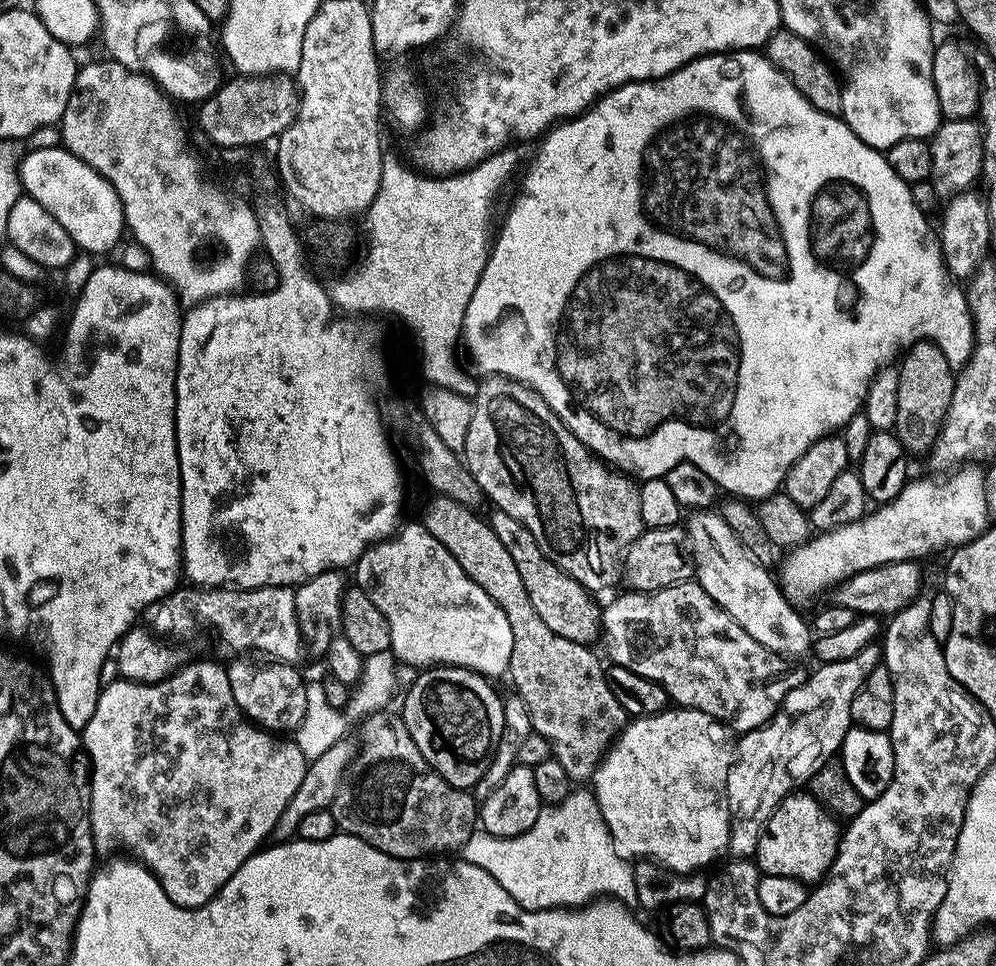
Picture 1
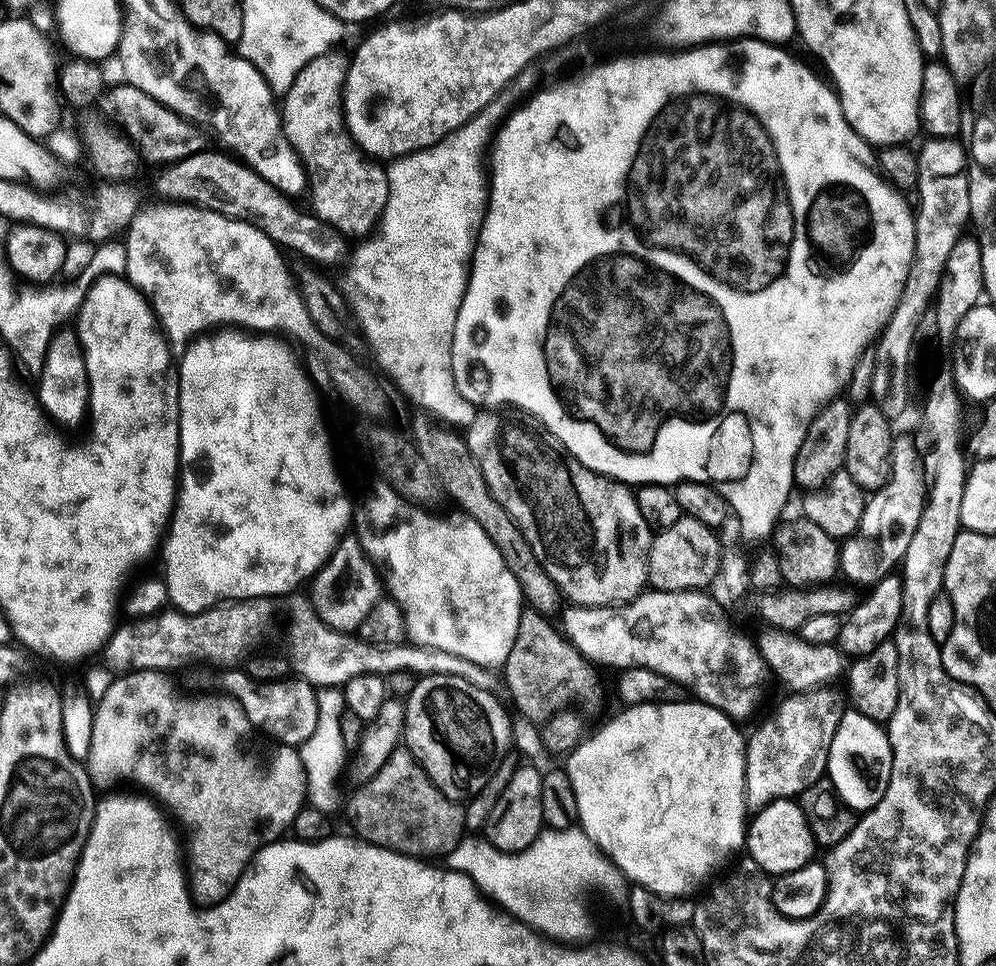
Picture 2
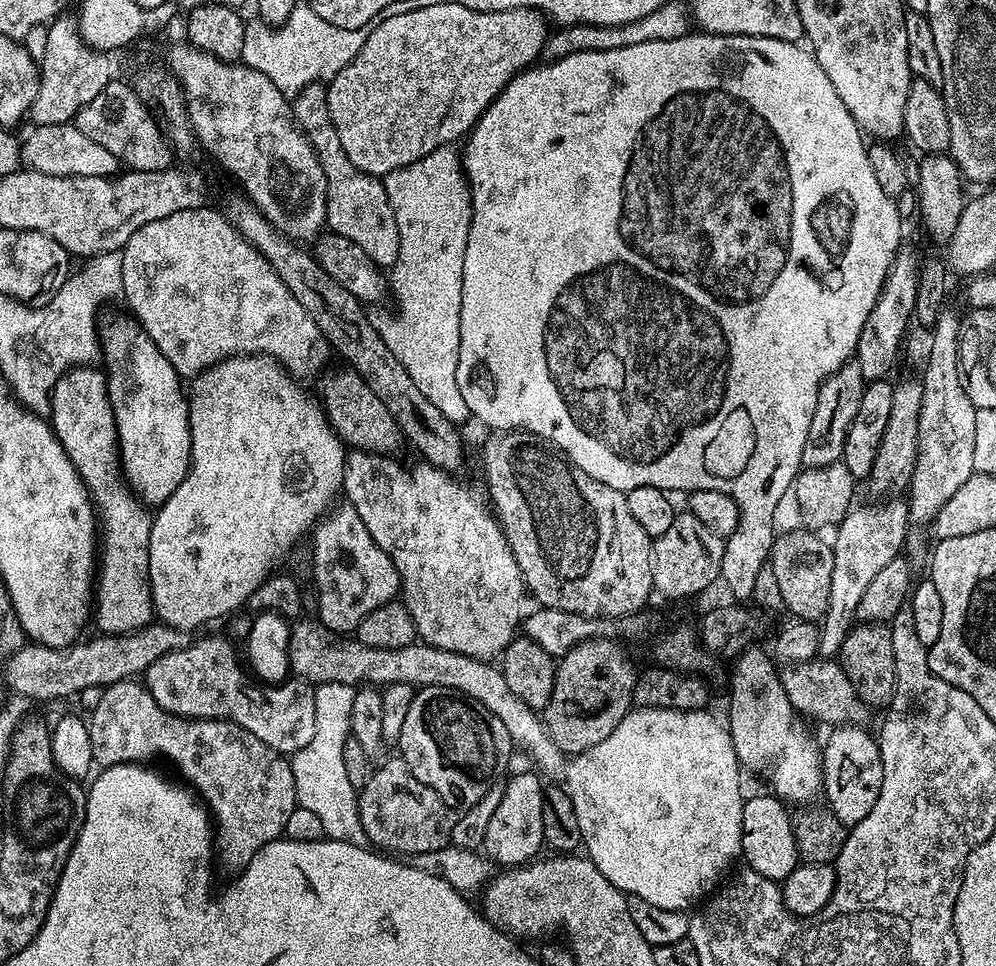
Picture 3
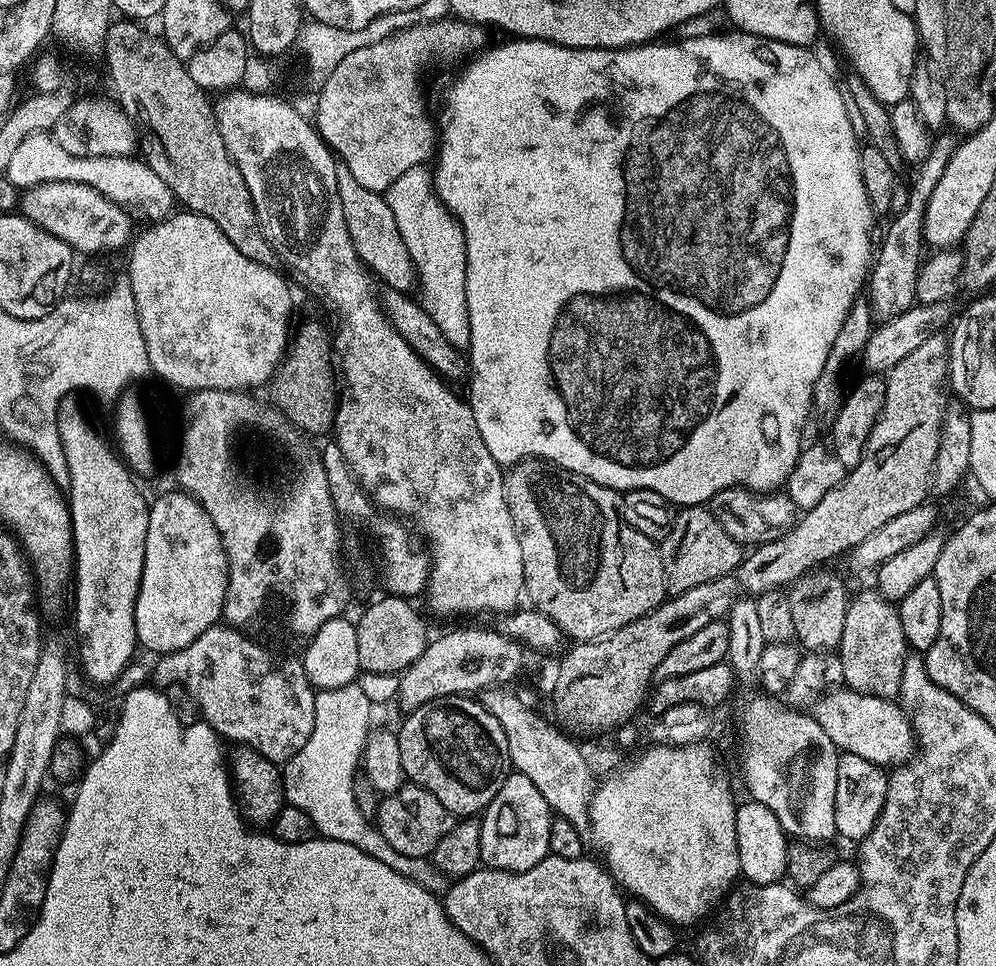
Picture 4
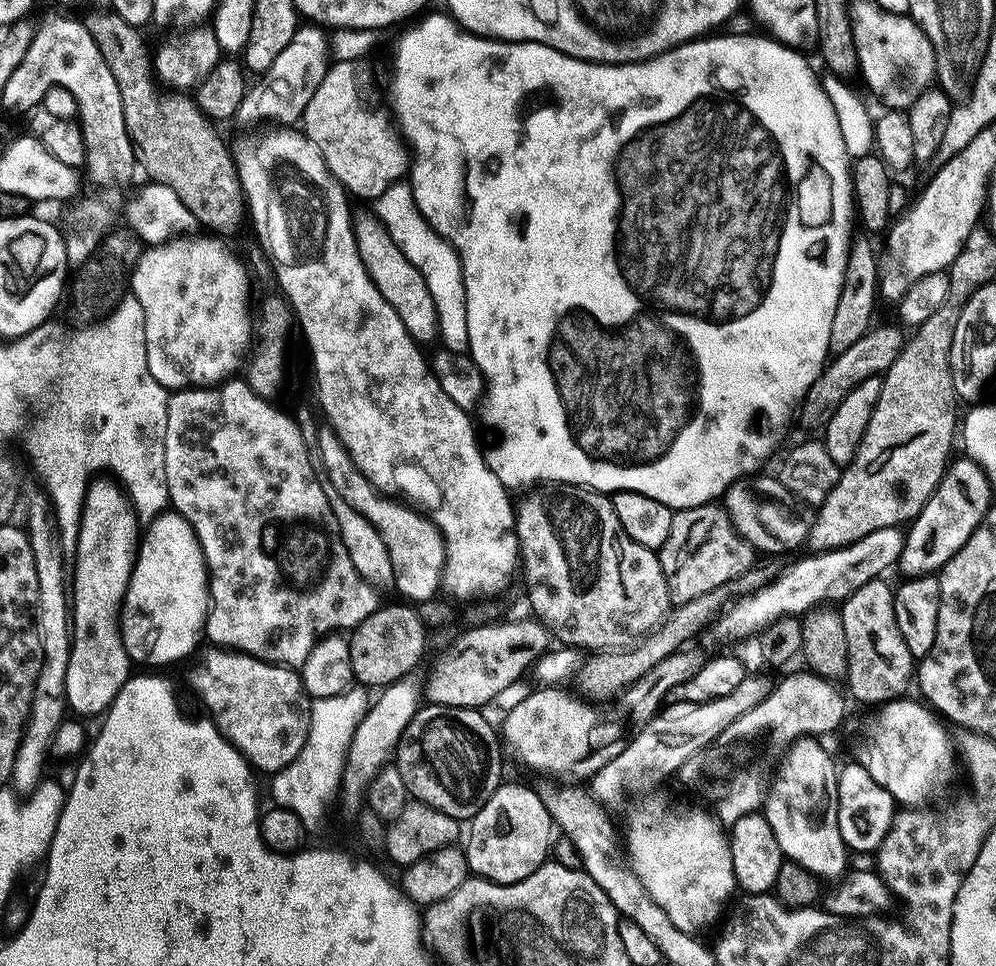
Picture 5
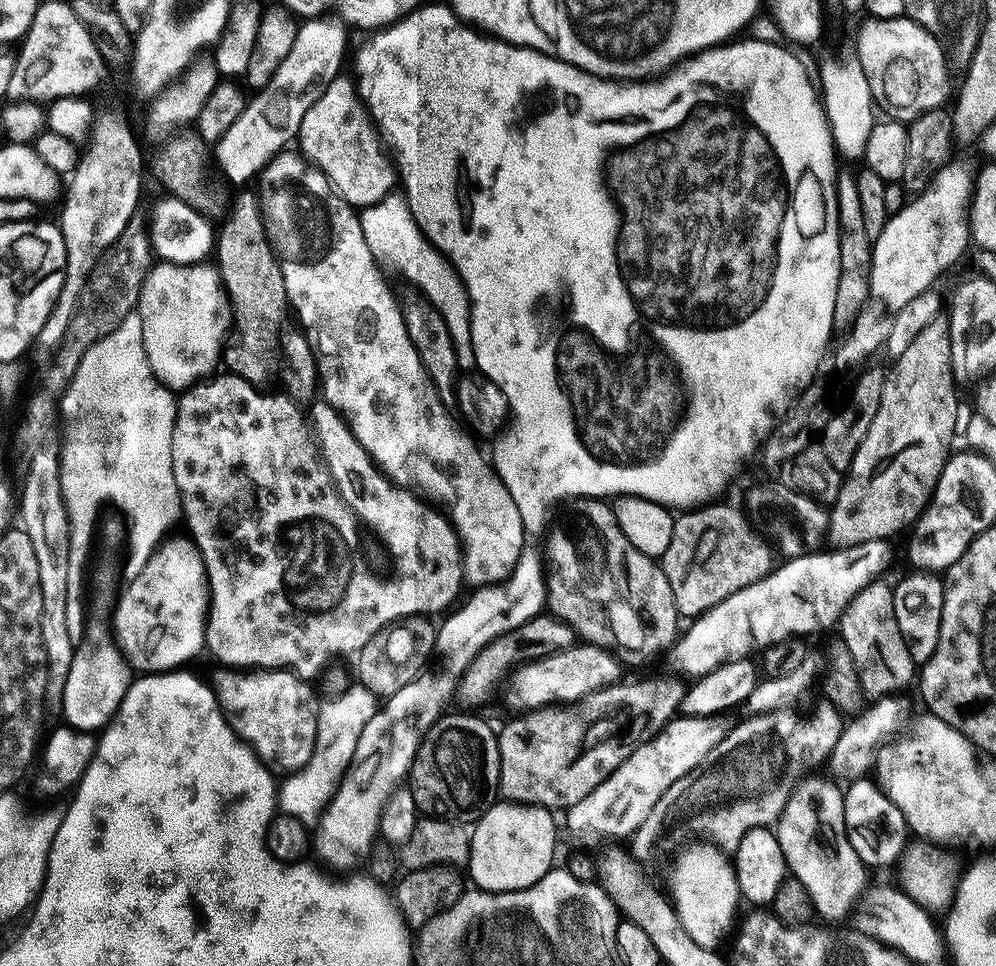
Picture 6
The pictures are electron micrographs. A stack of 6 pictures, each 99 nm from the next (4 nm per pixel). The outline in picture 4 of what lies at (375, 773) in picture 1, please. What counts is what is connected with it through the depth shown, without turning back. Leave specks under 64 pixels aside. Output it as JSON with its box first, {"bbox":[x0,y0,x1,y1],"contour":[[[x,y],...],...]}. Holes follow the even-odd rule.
{"bbox":[374,782,454,857],"contour":[[[404,782],[396,792],[387,793],[379,801],[374,823],[380,829],[382,838],[386,838],[386,842],[390,842],[390,846],[394,846],[394,850],[411,856],[431,857],[432,851],[442,838],[442,834],[450,834],[454,817],[451,812],[446,810],[446,806],[442,806],[442,802],[438,802],[438,798],[434,798],[434,794],[430,794],[424,788],[419,788],[417,784]]]}

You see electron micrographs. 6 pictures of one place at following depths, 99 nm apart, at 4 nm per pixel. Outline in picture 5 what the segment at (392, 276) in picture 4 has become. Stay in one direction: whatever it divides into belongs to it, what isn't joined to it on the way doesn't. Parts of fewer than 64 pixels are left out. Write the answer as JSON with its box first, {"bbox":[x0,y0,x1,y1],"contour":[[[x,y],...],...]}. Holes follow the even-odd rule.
{"bbox":[352,210,437,346],"contour":[[[368,210],[368,212],[360,213],[357,211],[352,217],[352,229],[356,235],[358,254],[366,266],[374,286],[378,286],[382,298],[386,298],[386,302],[390,302],[390,306],[394,306],[398,318],[402,318],[402,326],[406,326],[406,330],[412,335],[413,340],[421,346],[427,346],[432,339],[437,339],[436,307],[434,298],[426,286],[426,278],[422,278],[422,274],[414,266],[414,262],[410,262],[410,258],[406,258],[406,254],[402,254],[402,250],[396,245],[394,238],[390,238],[383,221],[375,211]]]}

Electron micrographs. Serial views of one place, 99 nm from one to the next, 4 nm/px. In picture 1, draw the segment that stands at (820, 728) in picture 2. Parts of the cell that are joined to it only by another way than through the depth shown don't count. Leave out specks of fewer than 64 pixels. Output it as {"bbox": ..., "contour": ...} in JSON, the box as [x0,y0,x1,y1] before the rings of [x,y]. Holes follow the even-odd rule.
{"bbox":[726,643,882,858],"contour":[[[879,643],[867,644],[862,650],[858,650],[858,654],[854,654],[854,658],[845,658],[842,662],[830,662],[829,664],[820,664],[816,666],[813,672],[805,679],[803,684],[799,684],[794,690],[790,690],[786,694],[786,698],[780,704],[780,709],[775,716],[760,728],[756,728],[752,732],[745,732],[739,737],[738,743],[734,748],[734,763],[732,769],[728,772],[728,786],[726,789],[726,803],[728,805],[728,815],[732,818],[732,829],[730,830],[730,838],[728,839],[728,852],[736,858],[752,858],[756,855],[756,847],[760,841],[760,834],[764,831],[764,824],[772,817],[772,811],[776,809],[784,799],[793,791],[792,780],[800,786],[807,785],[812,775],[818,770],[822,770],[822,766],[829,763],[839,753],[842,742],[846,738],[849,728],[853,727],[852,715],[850,714],[850,706],[854,702],[854,694],[862,686],[862,682],[866,680],[870,674],[870,670],[876,668],[877,664],[882,660],[882,648]]]}

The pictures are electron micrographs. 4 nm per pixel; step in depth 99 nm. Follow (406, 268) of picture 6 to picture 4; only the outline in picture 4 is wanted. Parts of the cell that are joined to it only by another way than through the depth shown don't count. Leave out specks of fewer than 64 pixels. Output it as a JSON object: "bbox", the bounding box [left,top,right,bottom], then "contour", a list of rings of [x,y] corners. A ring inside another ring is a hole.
{"bbox":[386,167,470,349],"contour":[[[427,167],[406,170],[398,182],[388,187],[386,199],[390,210],[394,210],[398,234],[402,234],[402,242],[406,242],[406,250],[416,267],[420,304],[453,347],[467,349],[470,342],[470,310],[466,302],[468,259],[462,226],[440,201],[433,173]]]}

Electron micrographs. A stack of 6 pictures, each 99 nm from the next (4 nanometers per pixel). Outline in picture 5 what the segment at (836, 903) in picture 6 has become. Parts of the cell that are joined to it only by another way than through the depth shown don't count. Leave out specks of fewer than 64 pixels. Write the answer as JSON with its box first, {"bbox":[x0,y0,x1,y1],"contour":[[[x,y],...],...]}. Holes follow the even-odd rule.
{"bbox":[762,738,850,878],"contour":[[[801,738],[788,746],[775,769],[762,814],[770,822],[770,830],[774,830],[774,838],[778,838],[780,851],[789,861],[801,864],[821,878],[839,878],[849,867],[850,850],[844,845],[842,830],[838,830],[838,764],[819,742],[816,738]]]}

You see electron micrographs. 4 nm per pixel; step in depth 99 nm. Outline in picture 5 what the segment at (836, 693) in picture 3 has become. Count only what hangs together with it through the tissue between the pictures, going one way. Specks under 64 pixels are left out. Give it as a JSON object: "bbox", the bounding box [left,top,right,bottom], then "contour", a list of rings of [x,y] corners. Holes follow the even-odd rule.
{"bbox":[855,699,954,806],"contour":[[[908,699],[889,700],[888,703],[879,705],[878,710],[873,711],[876,713],[869,718],[868,724],[860,728],[860,745],[856,748],[855,759],[869,772],[870,778],[878,782],[878,786],[882,786],[891,794],[897,805],[920,806],[923,805],[923,800],[935,790],[936,783],[951,770],[951,752],[954,752],[954,746],[953,743],[951,746],[948,742],[948,734],[935,720],[937,717],[933,711],[919,699],[916,699],[917,701]]]}

